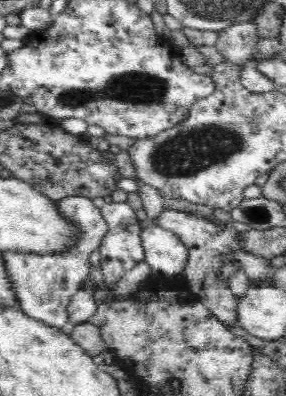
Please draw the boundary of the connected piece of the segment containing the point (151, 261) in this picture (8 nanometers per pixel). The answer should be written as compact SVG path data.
M147 222L141 235L146 263L152 271L167 278L183 274L190 263L190 250L173 231L154 222Z

